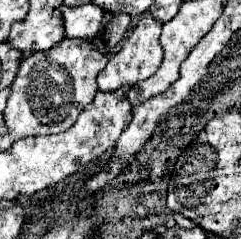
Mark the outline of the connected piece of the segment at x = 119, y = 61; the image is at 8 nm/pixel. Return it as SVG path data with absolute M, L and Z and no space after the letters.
M144 17L138 21L138 25L132 29L130 37L124 41L118 53L114 53L108 61L108 65L98 73L96 83L100 91L116 91L120 87L132 87L138 81L148 79L150 75L156 73L156 69L162 63L162 47L158 43L162 23L158 23L154 17Z

